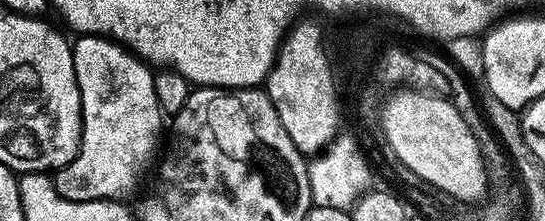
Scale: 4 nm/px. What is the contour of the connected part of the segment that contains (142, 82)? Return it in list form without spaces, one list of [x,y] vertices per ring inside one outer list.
[[[80,35],[74,41],[71,53],[73,54],[73,66],[75,67],[75,77],[77,86],[80,90],[85,90],[86,112],[83,118],[83,137],[79,143],[79,153],[73,162],[69,162],[64,168],[58,169],[54,173],[55,189],[61,198],[69,198],[73,202],[89,202],[90,200],[118,200],[122,201],[123,196],[127,196],[139,184],[139,175],[143,172],[143,167],[151,160],[151,155],[155,152],[155,147],[159,144],[159,131],[165,128],[165,113],[159,109],[157,94],[155,93],[155,78],[152,69],[144,61],[140,60],[130,48],[124,48],[123,45],[106,36],[88,36]]]

